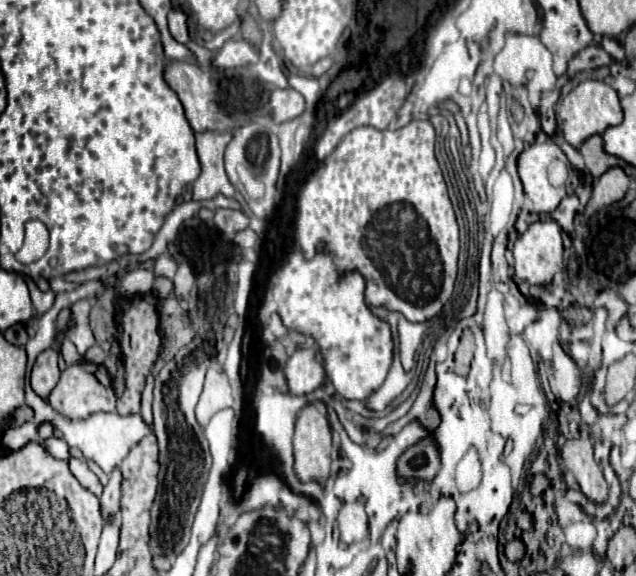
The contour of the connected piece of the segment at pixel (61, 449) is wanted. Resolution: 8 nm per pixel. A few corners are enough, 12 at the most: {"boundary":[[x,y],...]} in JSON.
{"boundary":[[50,437],[44,447],[56,459],[70,459],[64,439]]}

